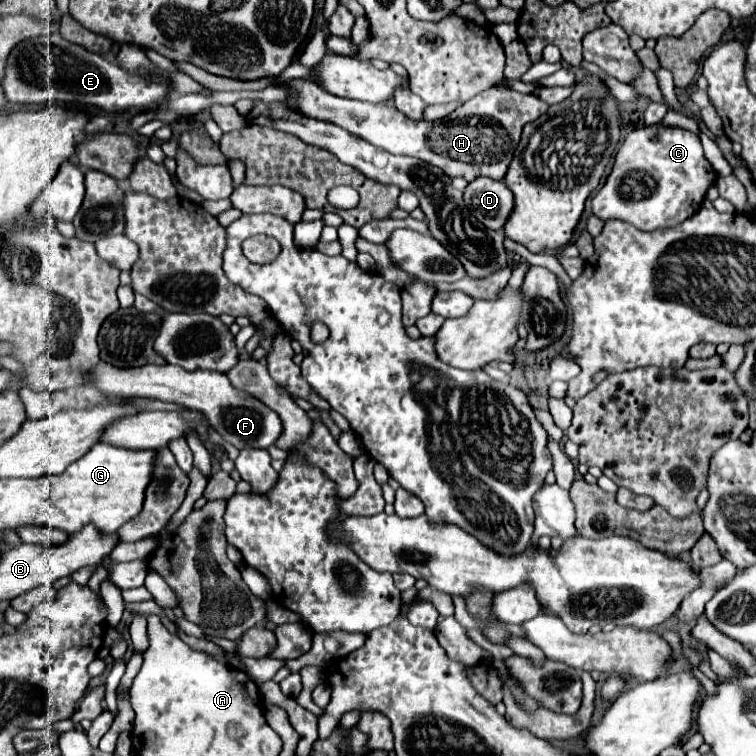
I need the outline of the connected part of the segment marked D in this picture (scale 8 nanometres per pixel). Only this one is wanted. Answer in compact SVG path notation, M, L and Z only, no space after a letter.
M479 176L463 190L469 212L487 228L501 230L513 210L513 194L501 180Z

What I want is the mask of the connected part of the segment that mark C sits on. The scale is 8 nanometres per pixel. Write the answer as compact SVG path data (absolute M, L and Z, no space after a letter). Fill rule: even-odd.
M663 124L641 126L623 140L611 174L593 196L591 208L601 220L617 218L639 230L669 228L681 224L701 208L715 180L717 172L705 158L703 144L695 132ZM647 178L653 178L655 186Z

